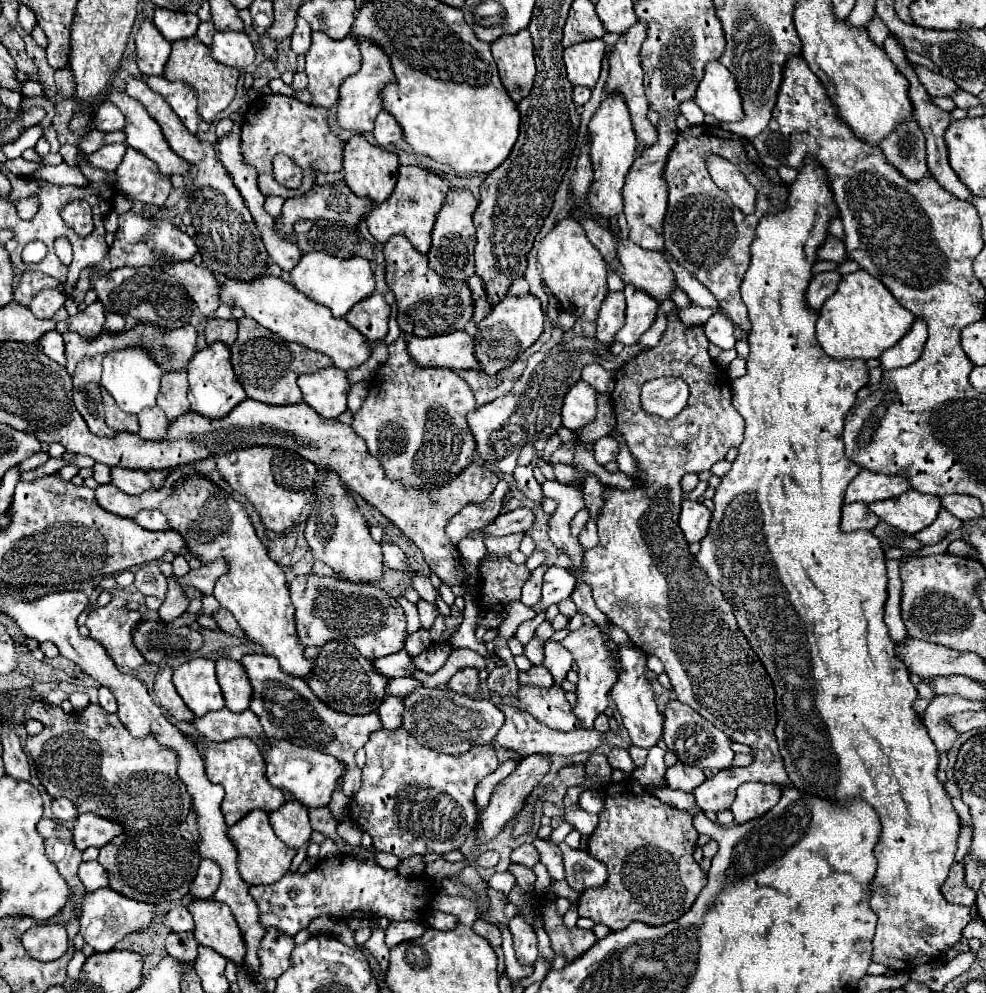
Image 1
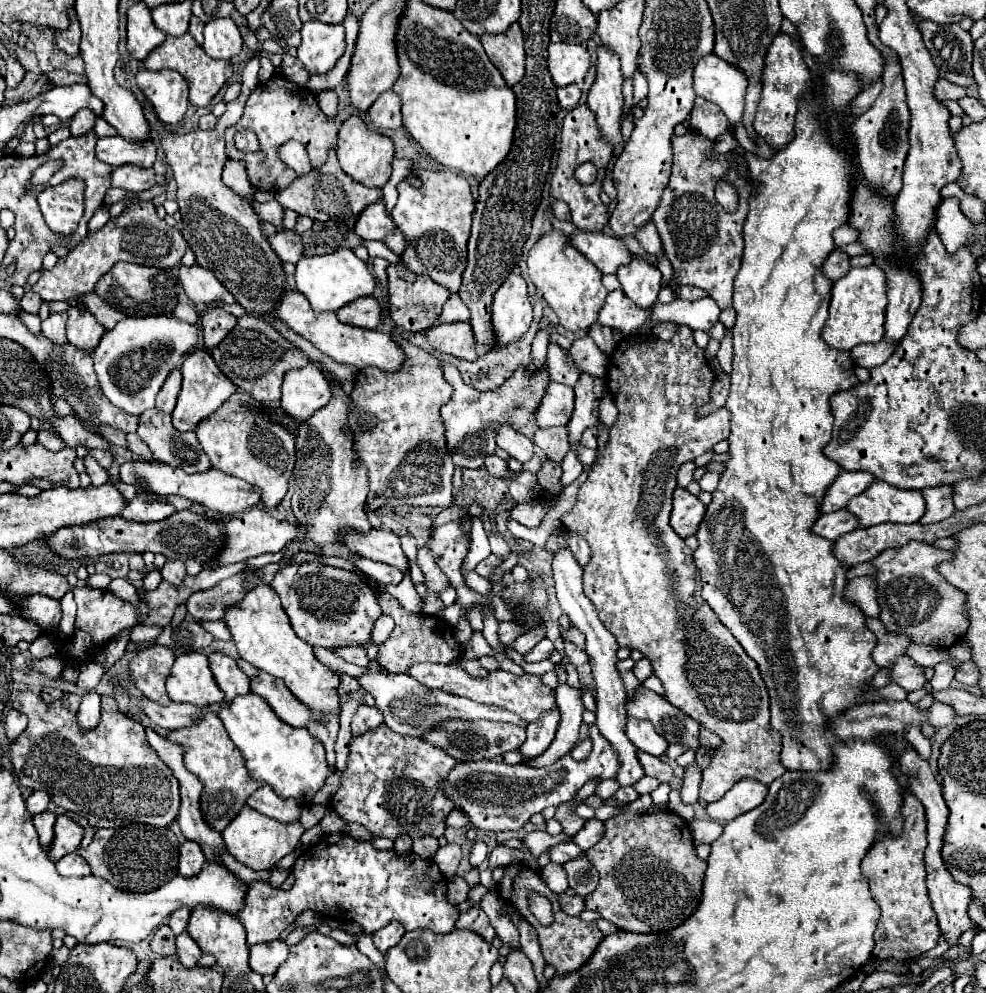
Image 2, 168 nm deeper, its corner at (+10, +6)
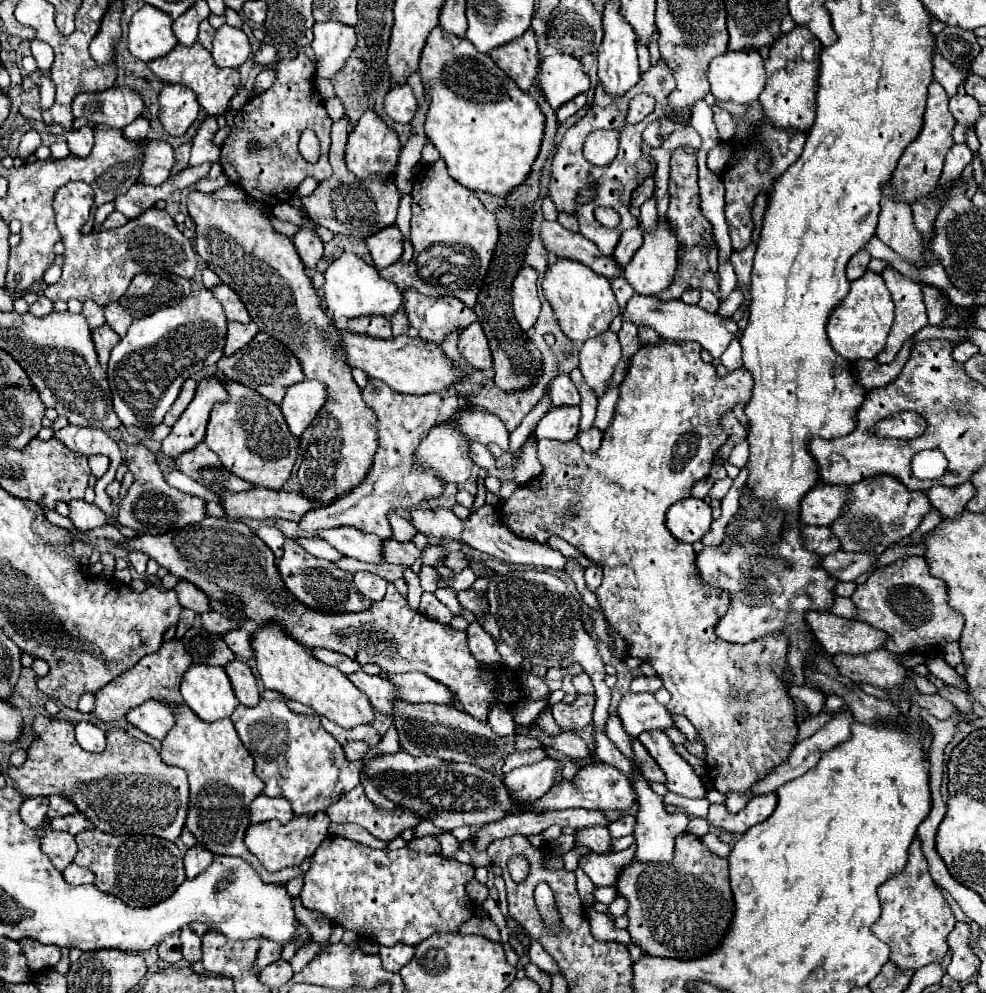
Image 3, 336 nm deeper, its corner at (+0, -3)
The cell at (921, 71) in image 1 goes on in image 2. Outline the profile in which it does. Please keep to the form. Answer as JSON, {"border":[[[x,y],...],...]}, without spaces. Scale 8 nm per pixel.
{"border":[[[939,79],[935,85],[935,95],[939,101],[949,101],[949,99],[959,101],[961,97],[965,97],[965,89],[947,81],[947,79]]]}

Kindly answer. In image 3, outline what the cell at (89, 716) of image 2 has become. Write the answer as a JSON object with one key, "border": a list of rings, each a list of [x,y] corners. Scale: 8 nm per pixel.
{"border":[[[79,722],[75,726],[75,736],[77,736],[79,746],[87,752],[103,752],[105,748],[105,732],[101,730],[99,724]]]}

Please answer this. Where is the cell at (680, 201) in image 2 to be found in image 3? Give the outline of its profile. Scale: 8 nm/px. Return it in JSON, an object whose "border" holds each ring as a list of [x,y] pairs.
{"border":[[[683,148],[673,150],[671,154],[671,178],[669,178],[669,222],[675,230],[679,252],[677,252],[677,272],[675,272],[675,284],[659,296],[659,300],[677,300],[685,290],[709,290],[713,294],[719,294],[719,278],[707,264],[707,254],[711,248],[717,248],[715,234],[711,222],[701,212],[701,198],[699,198],[699,176],[697,176],[697,154],[687,154]]]}

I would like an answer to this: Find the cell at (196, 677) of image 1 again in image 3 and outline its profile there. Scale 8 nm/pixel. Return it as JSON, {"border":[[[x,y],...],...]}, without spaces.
{"border":[[[193,664],[183,676],[181,696],[185,704],[205,722],[227,718],[239,706],[231,682],[221,666]]]}

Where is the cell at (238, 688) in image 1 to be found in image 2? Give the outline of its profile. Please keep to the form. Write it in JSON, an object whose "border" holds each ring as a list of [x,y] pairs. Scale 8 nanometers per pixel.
{"border":[[[211,653],[209,655],[209,667],[213,671],[217,685],[225,693],[227,703],[231,703],[237,695],[249,693],[249,677],[237,667],[235,659],[231,659],[223,653]]]}

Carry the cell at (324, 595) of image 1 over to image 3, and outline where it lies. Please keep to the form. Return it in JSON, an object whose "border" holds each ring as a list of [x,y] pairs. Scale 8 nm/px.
{"border":[[[293,540],[287,542],[287,548],[283,552],[283,562],[279,562],[279,574],[291,596],[311,610],[327,614],[345,614],[345,612],[365,612],[373,604],[373,600],[369,600],[357,590],[351,572],[343,572],[333,562],[311,556]]]}

